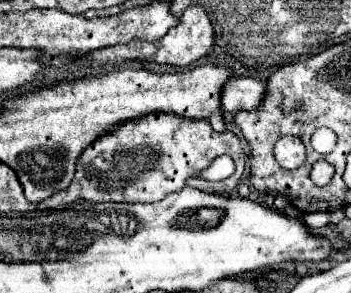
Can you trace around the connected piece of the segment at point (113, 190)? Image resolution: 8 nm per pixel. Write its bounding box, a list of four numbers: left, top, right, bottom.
[44,116,246,210]

